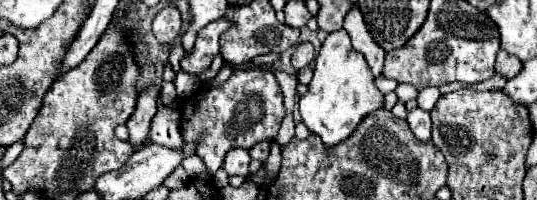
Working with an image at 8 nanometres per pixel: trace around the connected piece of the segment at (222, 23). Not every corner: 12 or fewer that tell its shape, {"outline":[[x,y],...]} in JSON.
{"outline":[[214,20],[198,32],[182,70],[200,76],[218,54],[218,38],[232,22]]}

